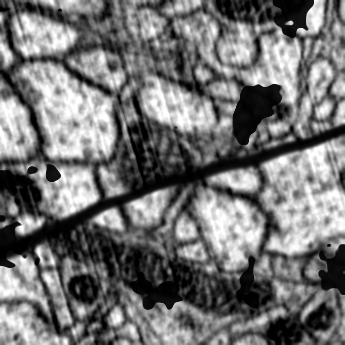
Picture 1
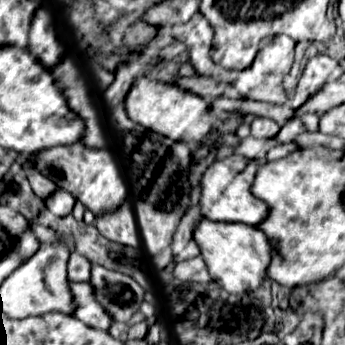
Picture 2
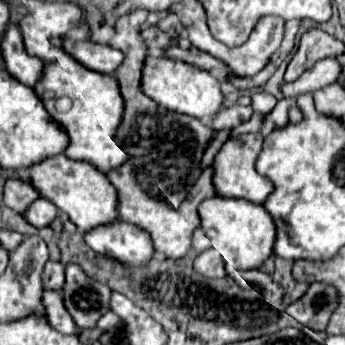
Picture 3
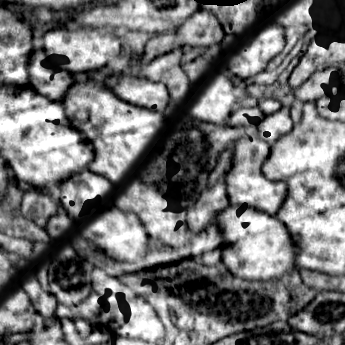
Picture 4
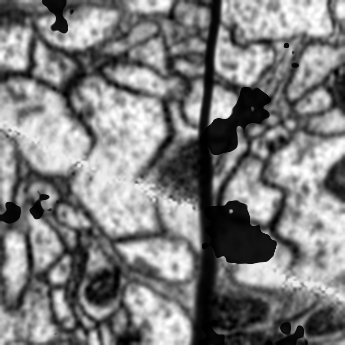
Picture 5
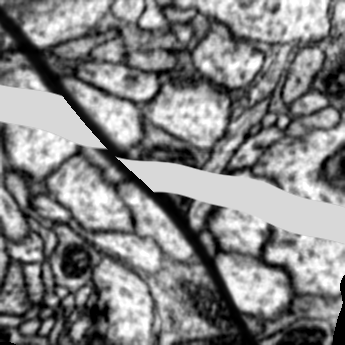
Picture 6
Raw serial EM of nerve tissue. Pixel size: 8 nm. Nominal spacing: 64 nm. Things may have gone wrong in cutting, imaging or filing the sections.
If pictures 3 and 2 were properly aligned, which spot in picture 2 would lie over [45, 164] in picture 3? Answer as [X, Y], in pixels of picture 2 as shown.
[66, 155]

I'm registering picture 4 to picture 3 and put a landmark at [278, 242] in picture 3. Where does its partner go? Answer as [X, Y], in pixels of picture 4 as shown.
[286, 251]

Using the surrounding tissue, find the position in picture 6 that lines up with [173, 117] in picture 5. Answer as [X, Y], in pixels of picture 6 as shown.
[132, 115]

